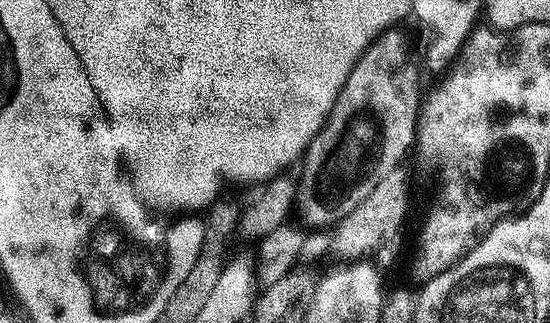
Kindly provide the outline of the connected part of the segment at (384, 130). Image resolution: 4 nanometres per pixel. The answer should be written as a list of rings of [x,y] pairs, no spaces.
[[[384,30],[357,60],[353,72],[349,72],[337,96],[326,124],[309,143],[307,153],[301,159],[304,166],[299,178],[297,177],[293,210],[311,226],[334,227],[345,215],[353,212],[353,208],[357,208],[357,204],[361,204],[361,200],[365,200],[365,196],[373,192],[377,180],[388,177],[398,167],[395,165],[406,156],[407,148],[410,149],[415,143],[416,118],[421,101],[419,74],[407,59],[407,48],[398,30]]]

